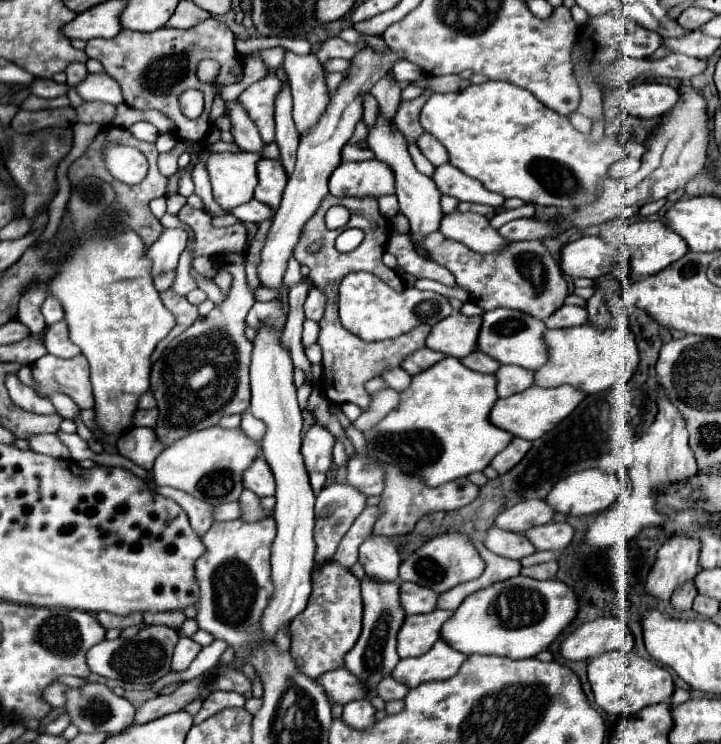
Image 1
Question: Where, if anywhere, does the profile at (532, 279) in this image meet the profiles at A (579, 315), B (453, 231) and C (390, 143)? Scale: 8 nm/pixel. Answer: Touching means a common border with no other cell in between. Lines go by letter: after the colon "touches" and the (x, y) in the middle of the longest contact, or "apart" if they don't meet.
A: touches (553, 313)
B: touches (468, 246)
C: touches (428, 234)

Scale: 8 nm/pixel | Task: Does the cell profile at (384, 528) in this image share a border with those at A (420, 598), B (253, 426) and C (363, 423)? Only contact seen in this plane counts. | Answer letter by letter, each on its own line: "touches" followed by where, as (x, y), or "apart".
A: apart
B: apart
C: apart

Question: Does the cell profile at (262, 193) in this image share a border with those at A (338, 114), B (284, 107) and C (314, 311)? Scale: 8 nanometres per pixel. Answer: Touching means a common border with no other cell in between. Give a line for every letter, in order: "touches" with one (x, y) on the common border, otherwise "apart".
A: touches (282, 194)
B: touches (283, 168)
C: apart

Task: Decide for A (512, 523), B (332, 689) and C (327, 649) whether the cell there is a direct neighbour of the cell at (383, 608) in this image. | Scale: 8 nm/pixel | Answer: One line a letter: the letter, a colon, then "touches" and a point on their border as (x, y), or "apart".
A: apart
B: touches (359, 678)
C: touches (361, 622)

